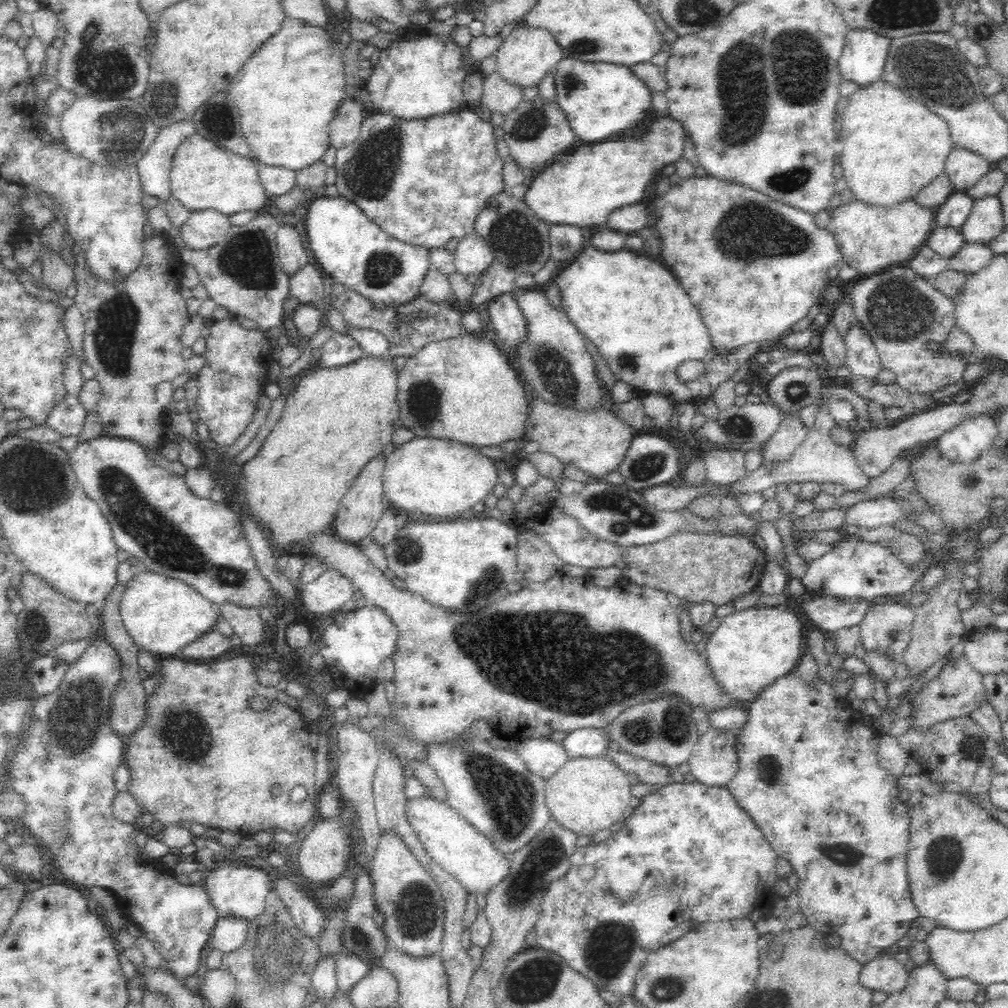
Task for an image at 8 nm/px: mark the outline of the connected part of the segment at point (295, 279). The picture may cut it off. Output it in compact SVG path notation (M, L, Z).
M312 264L302 266L294 274L289 276L290 295L295 296L298 302L314 301L316 307L326 312L326 296L324 295L323 275Z

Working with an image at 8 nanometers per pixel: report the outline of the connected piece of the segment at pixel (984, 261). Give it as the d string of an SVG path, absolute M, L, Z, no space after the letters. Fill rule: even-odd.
M965 242L965 245L951 258L949 269L973 273L985 268L994 259L989 243Z

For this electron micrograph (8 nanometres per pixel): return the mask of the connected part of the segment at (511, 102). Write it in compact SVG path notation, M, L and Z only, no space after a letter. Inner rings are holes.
M496 69L492 74L484 76L483 94L479 102L482 108L491 113L506 116L523 99L524 88L520 83L506 79Z

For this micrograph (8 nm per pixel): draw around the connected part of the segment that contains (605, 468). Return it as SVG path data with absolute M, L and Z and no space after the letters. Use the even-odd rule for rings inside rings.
M530 391L528 420L525 436L538 442L539 449L555 456L564 465L571 465L590 475L595 480L619 470L625 462L626 452L638 431L626 421L610 411L596 410L594 413L579 413L577 410L564 408L540 400Z

